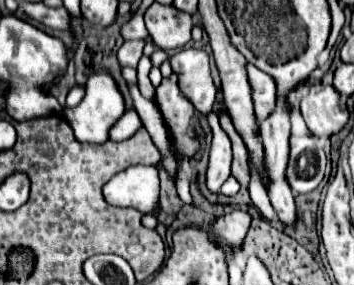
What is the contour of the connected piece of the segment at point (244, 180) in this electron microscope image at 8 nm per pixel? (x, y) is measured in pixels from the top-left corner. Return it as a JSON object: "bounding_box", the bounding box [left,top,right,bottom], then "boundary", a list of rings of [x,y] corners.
{"bounding_box":[213,104,251,186],"boundary":[[[217,104],[213,106],[213,110],[219,114],[221,126],[223,126],[223,130],[227,130],[227,134],[229,134],[229,138],[231,138],[231,142],[233,142],[233,164],[231,164],[231,174],[239,180],[241,186],[247,186],[249,180],[251,180],[249,164],[247,164],[247,148],[245,148],[241,136],[237,134],[237,130],[235,130],[231,118],[225,116],[225,114],[221,114],[221,112],[217,110]]]}

